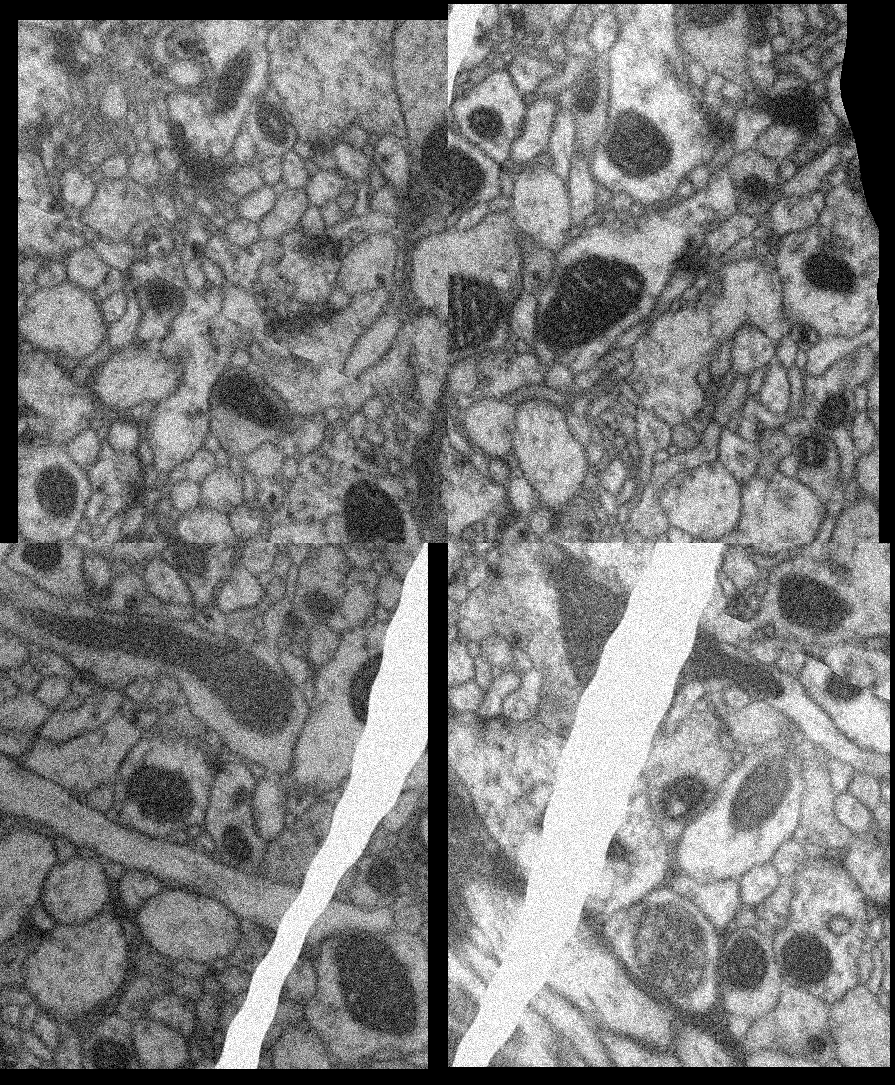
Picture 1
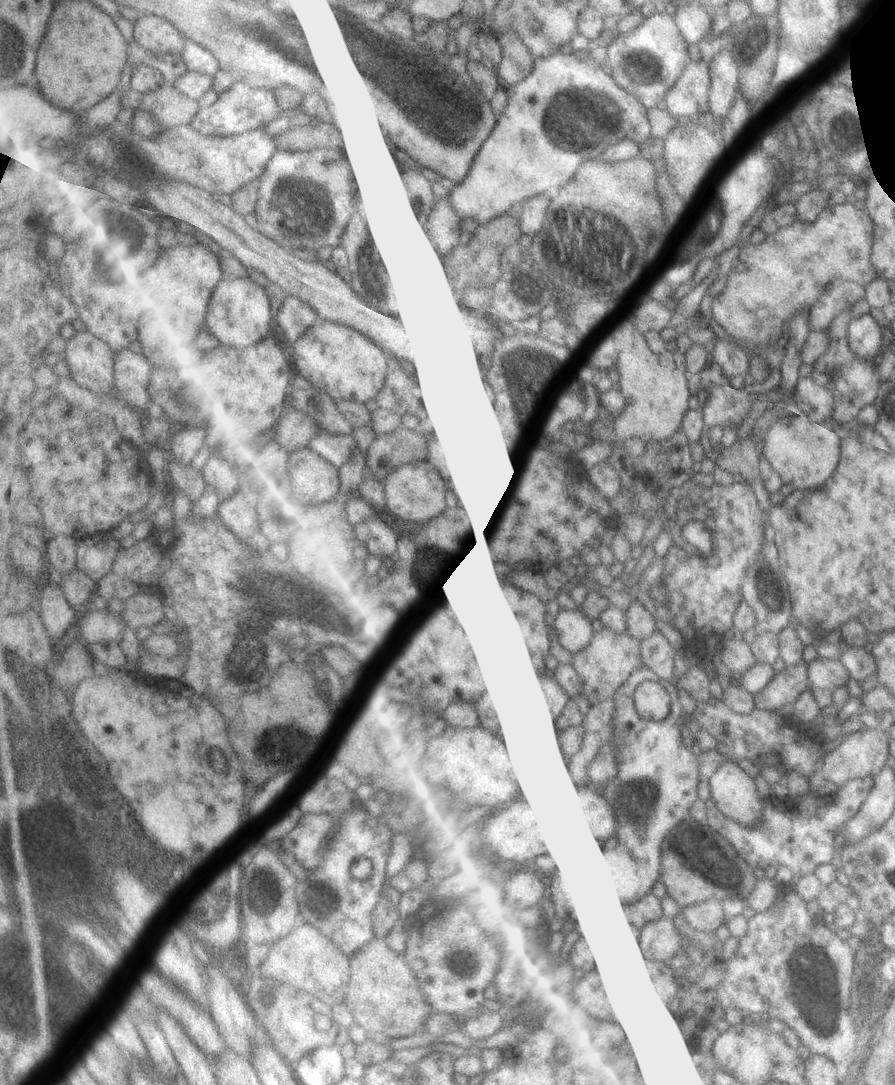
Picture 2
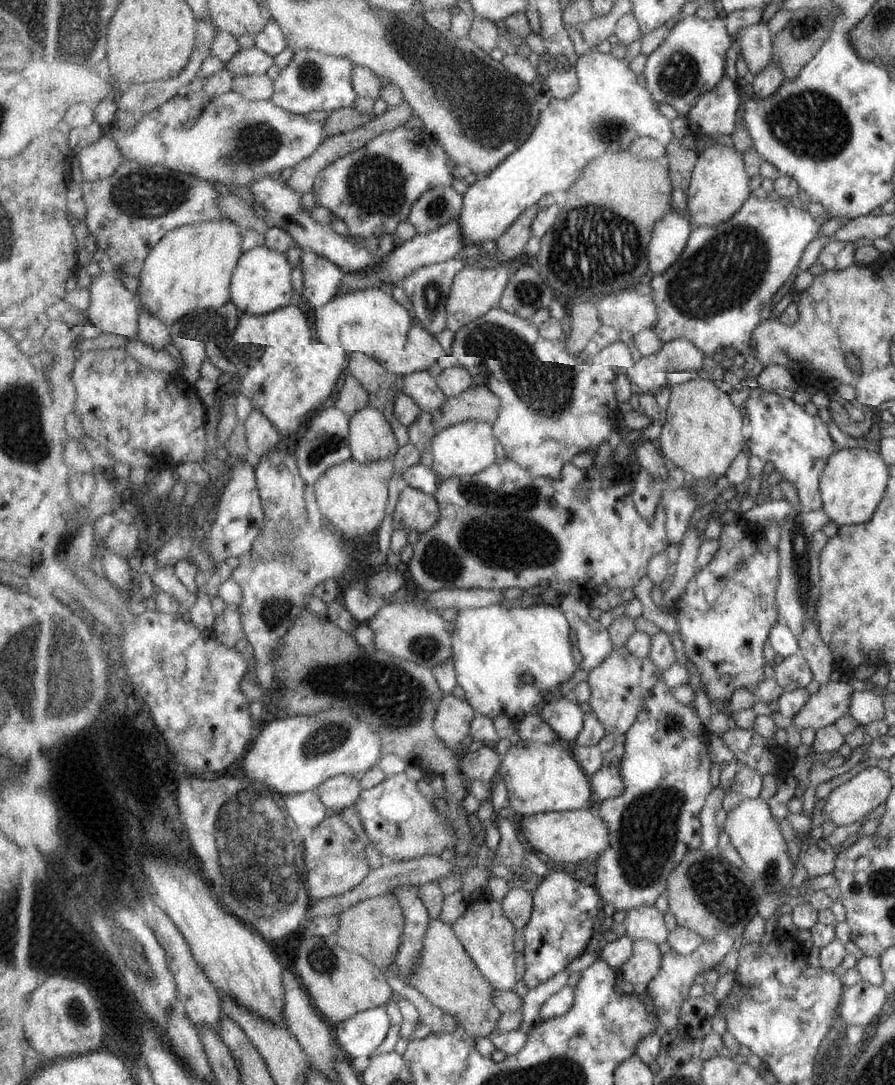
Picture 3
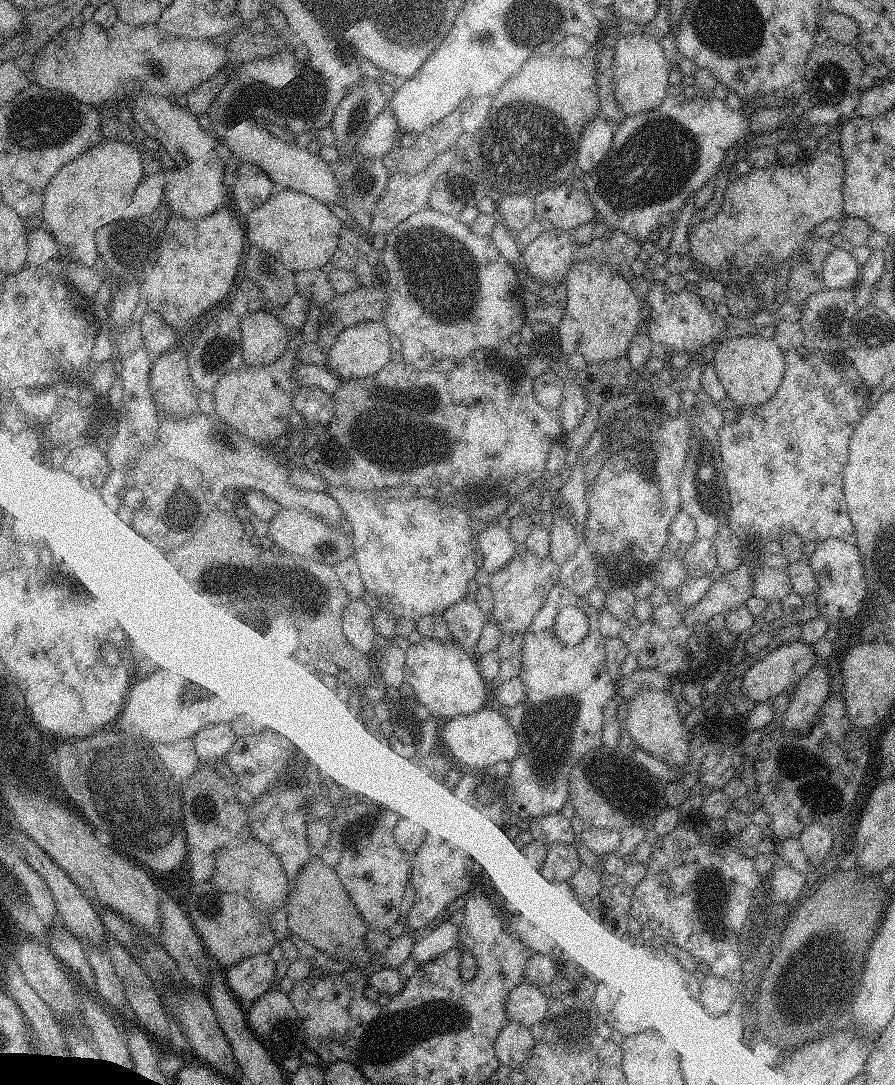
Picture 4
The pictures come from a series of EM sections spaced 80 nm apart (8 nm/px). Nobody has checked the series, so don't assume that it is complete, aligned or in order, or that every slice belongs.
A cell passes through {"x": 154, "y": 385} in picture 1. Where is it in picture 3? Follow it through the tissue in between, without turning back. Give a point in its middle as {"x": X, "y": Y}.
{"x": 569, "y": 837}

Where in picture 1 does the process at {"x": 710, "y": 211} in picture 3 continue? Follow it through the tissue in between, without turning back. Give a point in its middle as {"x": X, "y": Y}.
{"x": 542, "y": 200}

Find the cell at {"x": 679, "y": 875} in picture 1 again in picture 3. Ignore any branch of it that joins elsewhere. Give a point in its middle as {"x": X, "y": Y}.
{"x": 307, "y": 809}

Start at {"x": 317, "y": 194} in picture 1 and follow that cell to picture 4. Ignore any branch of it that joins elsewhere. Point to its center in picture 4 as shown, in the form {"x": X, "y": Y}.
{"x": 771, "y": 584}

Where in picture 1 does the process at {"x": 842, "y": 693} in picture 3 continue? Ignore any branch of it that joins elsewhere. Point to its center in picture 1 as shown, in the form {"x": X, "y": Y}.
{"x": 291, "y": 209}

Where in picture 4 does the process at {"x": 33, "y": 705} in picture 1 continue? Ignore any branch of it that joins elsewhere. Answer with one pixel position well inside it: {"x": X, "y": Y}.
{"x": 133, "y": 9}

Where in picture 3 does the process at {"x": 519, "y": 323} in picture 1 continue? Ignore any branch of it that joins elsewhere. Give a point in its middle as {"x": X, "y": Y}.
{"x": 671, "y": 234}

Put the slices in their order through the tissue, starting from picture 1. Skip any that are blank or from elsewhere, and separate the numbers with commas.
1, 2, 4, 3

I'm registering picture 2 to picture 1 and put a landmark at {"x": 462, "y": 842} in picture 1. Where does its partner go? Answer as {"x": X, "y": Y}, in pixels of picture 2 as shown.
{"x": 83, "y": 794}

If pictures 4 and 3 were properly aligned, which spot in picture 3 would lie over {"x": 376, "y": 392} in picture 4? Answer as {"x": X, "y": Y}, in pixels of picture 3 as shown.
{"x": 475, "y": 494}

